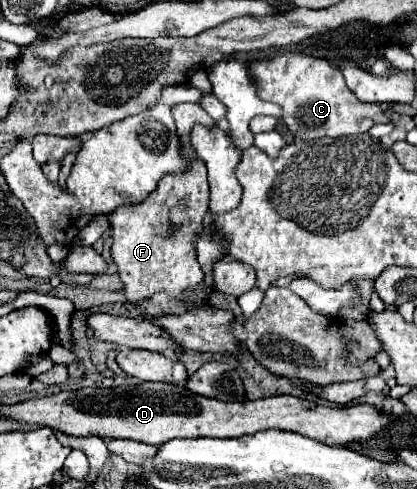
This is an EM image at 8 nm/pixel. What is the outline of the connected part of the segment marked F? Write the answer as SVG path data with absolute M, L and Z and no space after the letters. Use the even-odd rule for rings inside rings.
M179 103L173 107L173 117L177 123L177 133L183 143L183 153L191 159L191 169L181 175L165 175L163 181L159 181L155 193L143 201L143 205L125 205L123 209L117 209L109 223L113 227L113 247L111 255L117 263L119 277L123 283L125 297L131 305L139 305L141 301L153 297L155 293L167 293L173 301L181 303L199 303L207 301L211 291L193 291L187 293L187 289L199 287L203 283L203 271L195 255L193 239L203 229L205 215L209 211L209 185L207 185L207 169L205 163L195 157L195 151L187 145L187 133L191 133L191 127L201 125L215 125L215 121L199 109L199 103ZM185 205L185 231L175 231L169 235L169 209Z

